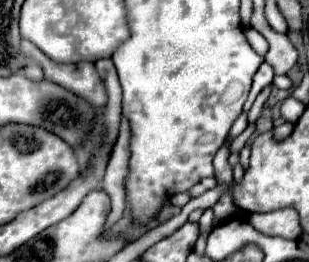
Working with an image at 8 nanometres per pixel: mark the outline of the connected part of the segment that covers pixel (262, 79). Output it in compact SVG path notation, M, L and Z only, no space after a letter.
M264 61L264 63L260 65L260 69L256 71L256 75L252 77L252 89L250 89L250 95L248 95L246 103L244 103L244 111L250 111L250 105L254 103L254 97L256 97L266 85L272 83L272 77L274 77L274 71L272 71L272 67Z

